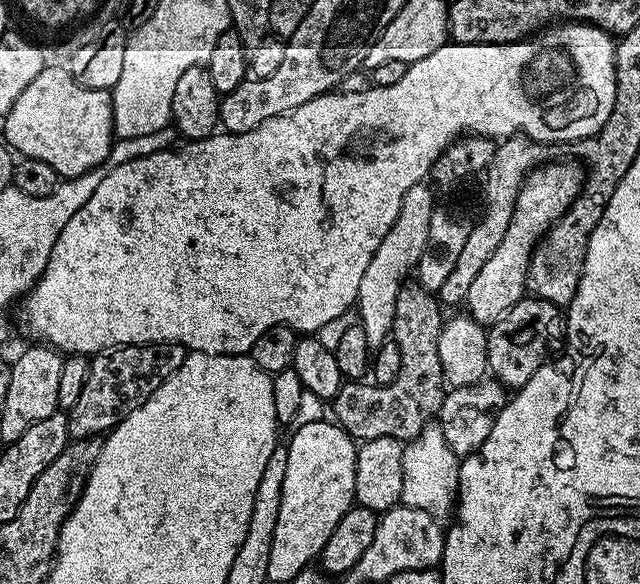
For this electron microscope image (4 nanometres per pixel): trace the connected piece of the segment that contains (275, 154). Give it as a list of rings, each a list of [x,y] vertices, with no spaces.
[[[556,22],[525,39],[516,40],[513,44],[453,44],[449,42],[438,50],[434,50],[434,54],[407,65],[401,71],[404,73],[393,84],[384,84],[381,88],[368,88],[364,93],[333,90],[325,96],[315,96],[310,102],[298,106],[293,112],[284,112],[280,116],[275,116],[258,126],[254,126],[254,130],[246,130],[245,132],[221,131],[219,134],[210,135],[204,140],[193,140],[185,143],[183,145],[185,148],[177,147],[175,150],[150,154],[150,158],[138,158],[134,162],[126,162],[117,168],[109,167],[104,173],[98,190],[94,190],[94,194],[90,194],[90,202],[86,202],[86,206],[82,206],[82,210],[78,210],[78,214],[74,214],[74,218],[70,218],[70,222],[66,222],[58,242],[54,242],[54,250],[50,254],[46,270],[37,280],[32,291],[23,297],[24,324],[28,327],[29,334],[33,336],[31,339],[36,342],[47,342],[51,347],[64,354],[95,354],[104,351],[105,348],[114,348],[121,344],[162,344],[167,342],[169,344],[180,344],[188,352],[205,352],[206,354],[218,354],[219,356],[243,356],[251,353],[254,342],[258,342],[258,338],[262,338],[262,334],[266,330],[270,330],[270,326],[288,324],[298,334],[319,333],[320,328],[326,326],[326,322],[334,322],[334,318],[345,315],[349,311],[348,307],[351,309],[355,305],[358,298],[358,282],[362,282],[362,274],[366,274],[366,266],[370,266],[370,258],[374,258],[374,250],[378,250],[382,238],[386,238],[390,226],[394,226],[394,218],[398,218],[398,210],[402,210],[402,198],[406,194],[406,190],[410,190],[410,186],[421,183],[431,173],[434,162],[442,154],[442,150],[446,150],[446,146],[450,146],[454,140],[459,140],[465,134],[471,134],[473,136],[487,136],[490,140],[503,142],[519,134],[521,137],[541,146],[547,146],[547,144],[572,144],[575,140],[583,142],[597,136],[606,126],[616,101],[616,45],[617,41],[609,33],[603,32],[601,28],[579,22]]]

